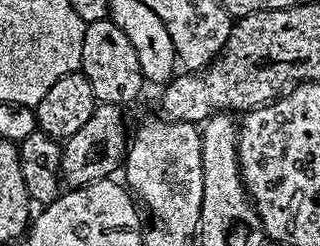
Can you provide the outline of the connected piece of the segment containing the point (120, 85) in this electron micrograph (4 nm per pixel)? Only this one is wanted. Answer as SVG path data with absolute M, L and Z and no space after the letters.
M109 17L86 23L80 73L88 80L88 84L92 84L94 100L98 104L107 102L110 106L122 106L132 101L144 87L136 48L132 48L132 40L128 40L128 36L124 36L124 32L120 32L120 28L116 28Z

